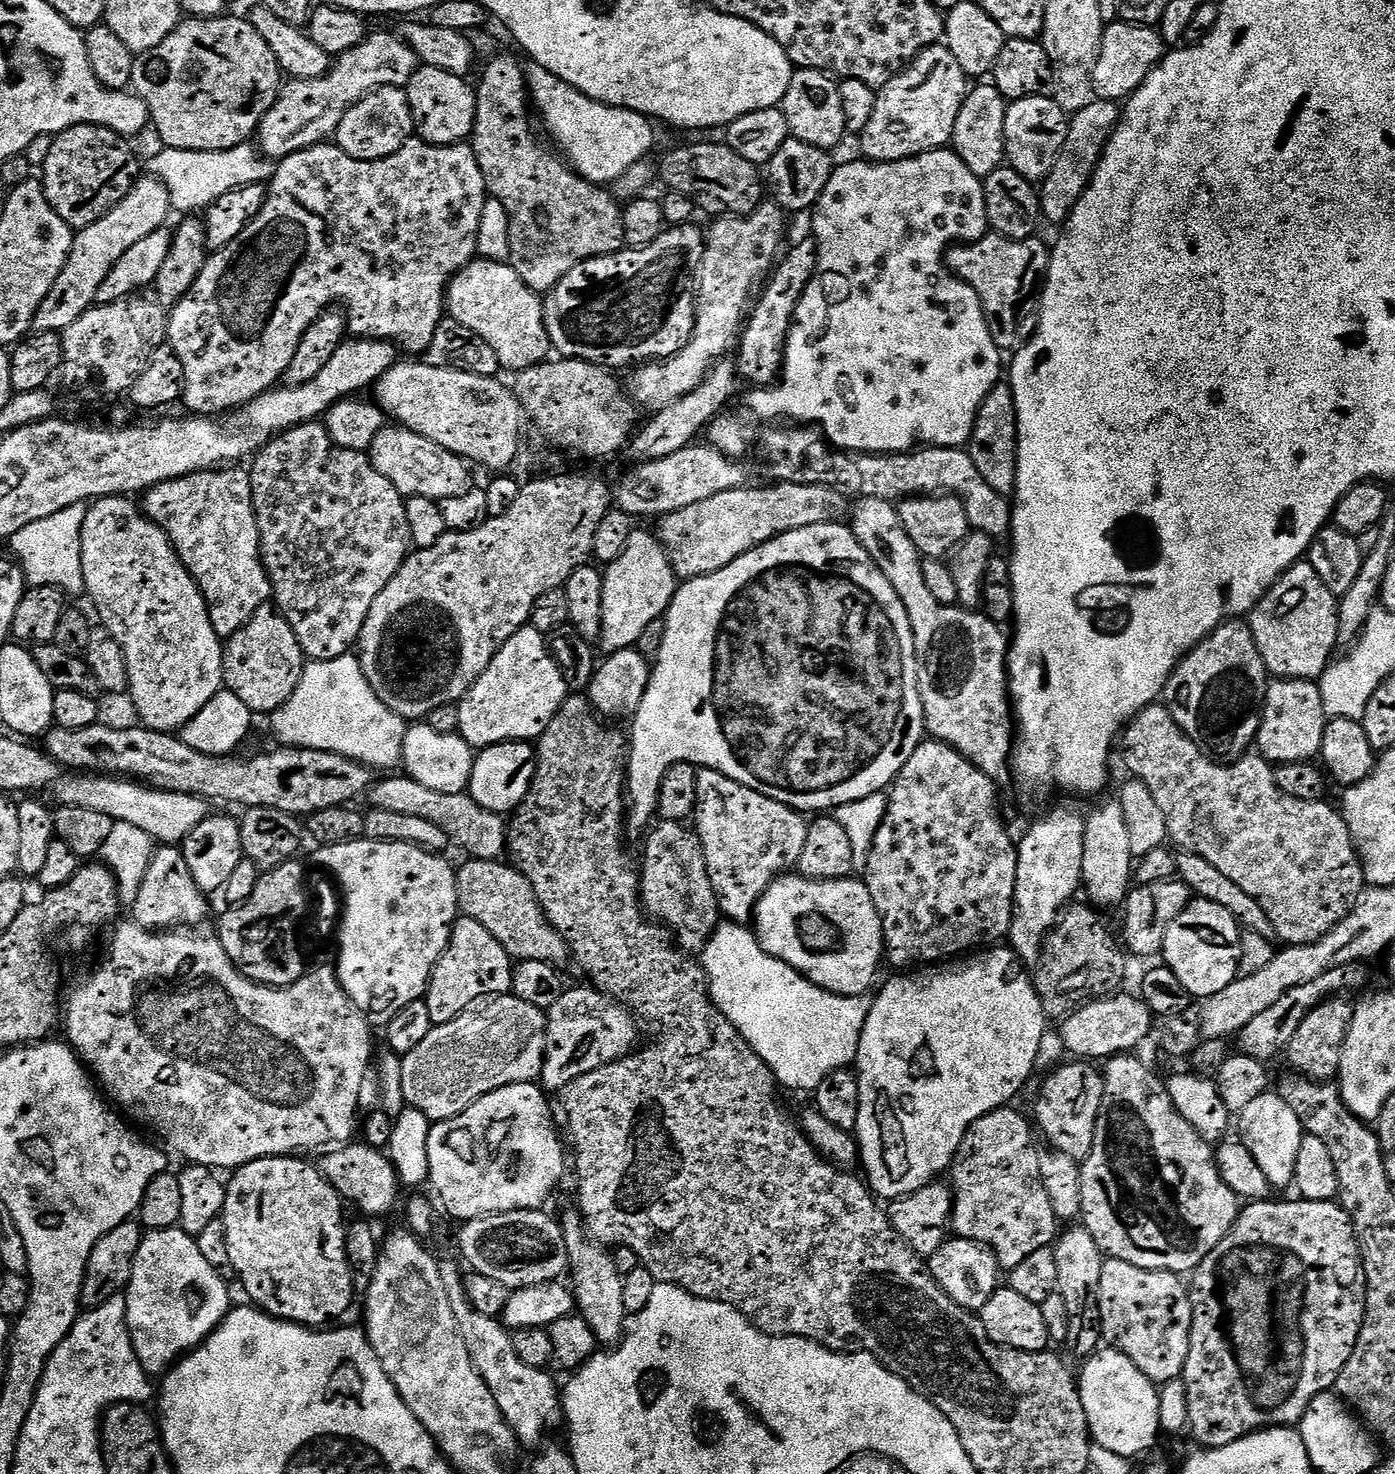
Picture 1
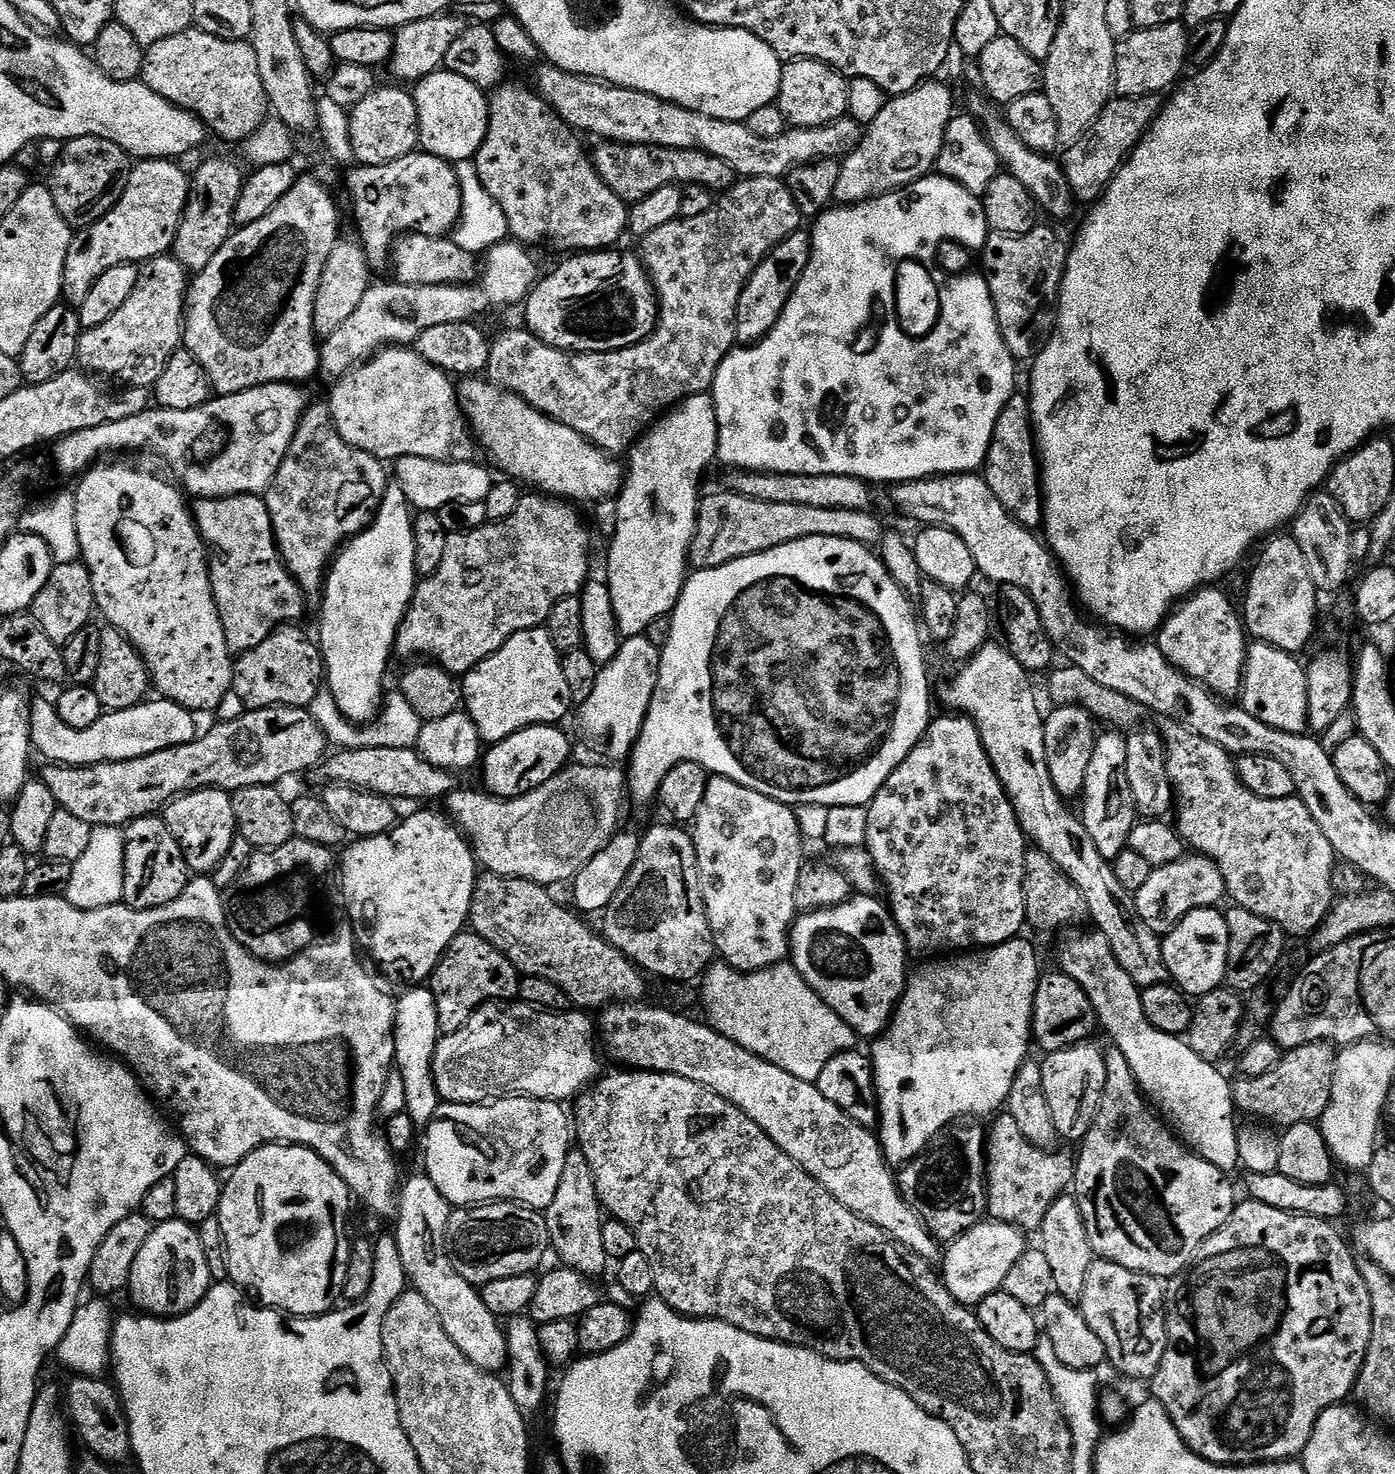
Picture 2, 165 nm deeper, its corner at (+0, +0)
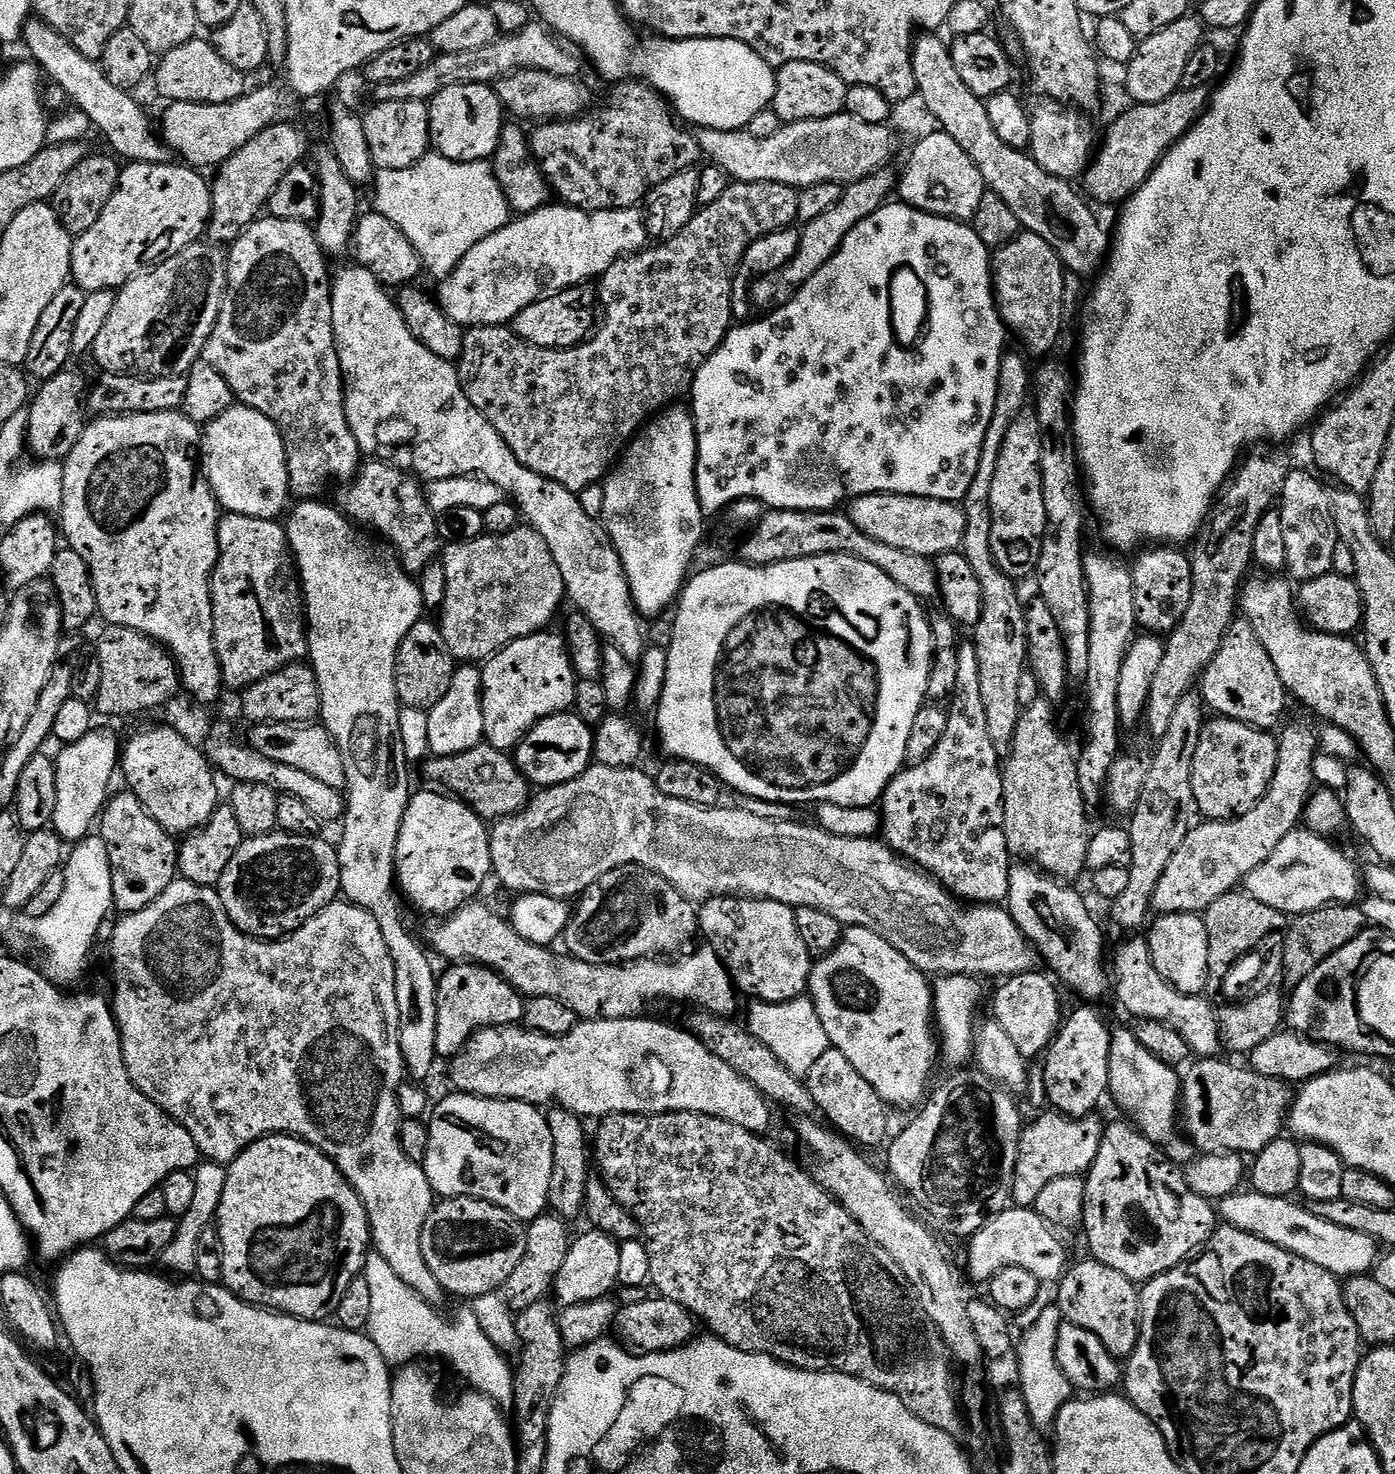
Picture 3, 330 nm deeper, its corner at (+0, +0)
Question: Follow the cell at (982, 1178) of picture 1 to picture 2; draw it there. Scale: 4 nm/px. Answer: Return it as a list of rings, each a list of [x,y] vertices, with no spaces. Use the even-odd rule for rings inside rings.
[[[997,1115],[992,1122],[992,1132],[990,1128],[986,1136],[987,1215],[1003,1224],[1012,1224],[1025,1233],[1035,1233],[1046,1218],[1046,1210],[1050,1210],[1054,1201],[1073,1187],[1076,1178],[1075,1159],[1071,1155],[1068,1157],[1064,1152],[1045,1150],[1031,1144],[1026,1134],[1018,1130],[1018,1122],[1014,1122],[1010,1115]]]

